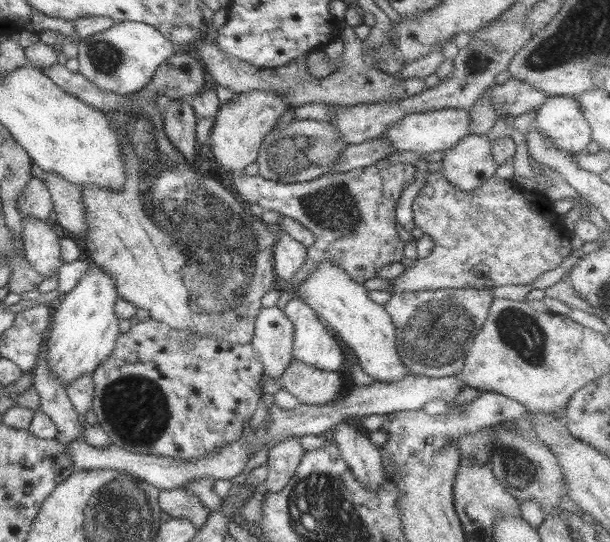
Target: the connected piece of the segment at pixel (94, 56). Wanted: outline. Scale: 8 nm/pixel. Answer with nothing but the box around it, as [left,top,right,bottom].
[77,21,179,96]

